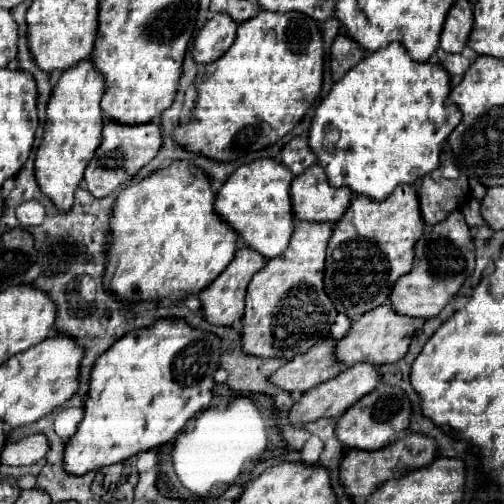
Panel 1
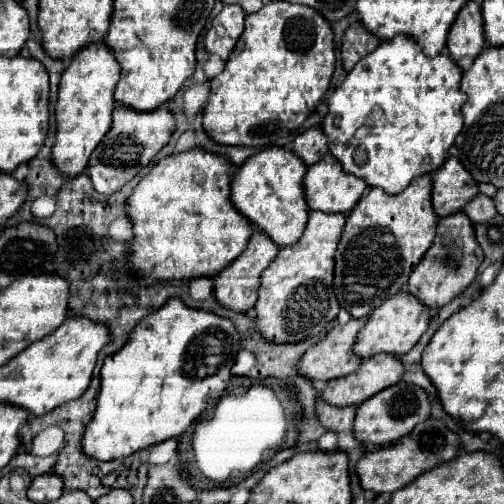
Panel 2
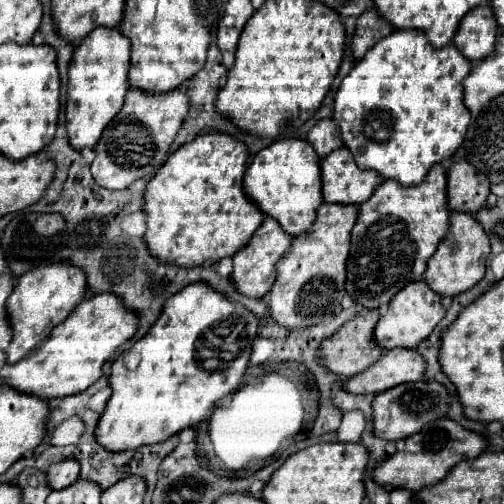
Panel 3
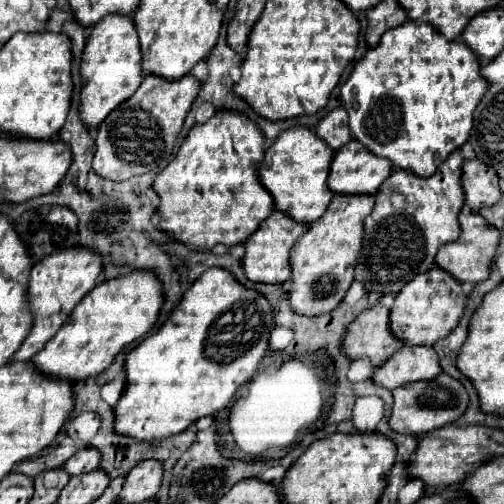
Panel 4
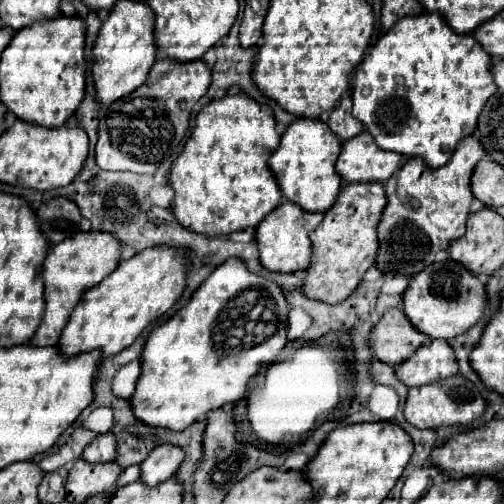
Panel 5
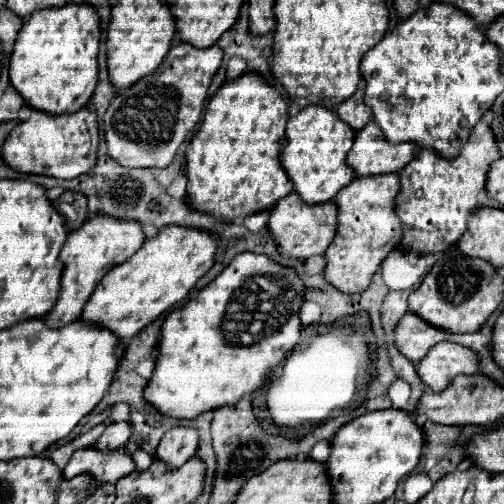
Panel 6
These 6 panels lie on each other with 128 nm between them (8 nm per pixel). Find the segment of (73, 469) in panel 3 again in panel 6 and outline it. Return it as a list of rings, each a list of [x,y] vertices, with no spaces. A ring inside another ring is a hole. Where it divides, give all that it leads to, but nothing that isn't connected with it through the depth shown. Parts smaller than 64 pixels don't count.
[[[130,420],[114,422],[114,424],[108,424],[108,428],[104,430],[104,434],[98,438],[98,442],[94,446],[98,450],[118,450],[118,448],[126,446],[130,436],[132,436]]]

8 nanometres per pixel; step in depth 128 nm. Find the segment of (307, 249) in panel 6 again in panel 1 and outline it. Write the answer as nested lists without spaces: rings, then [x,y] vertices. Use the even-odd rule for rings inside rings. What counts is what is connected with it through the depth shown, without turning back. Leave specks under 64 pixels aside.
[[[242,246],[236,250],[236,256],[232,260],[232,264],[228,264],[228,268],[208,286],[200,292],[200,300],[202,300],[202,312],[204,312],[204,318],[212,324],[218,324],[218,326],[236,326],[242,316],[244,316],[244,310],[246,310],[246,288],[248,288],[248,282],[252,280],[252,276],[266,264],[268,260],[248,248],[248,246]]]

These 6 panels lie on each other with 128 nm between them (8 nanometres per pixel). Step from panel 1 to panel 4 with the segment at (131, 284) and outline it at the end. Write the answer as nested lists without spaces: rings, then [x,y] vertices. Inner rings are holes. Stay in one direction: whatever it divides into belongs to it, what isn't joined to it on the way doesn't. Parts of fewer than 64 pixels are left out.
[[[218,110],[208,122],[196,124],[184,138],[176,158],[156,176],[154,188],[160,196],[160,228],[172,234],[176,240],[188,244],[190,248],[208,248],[216,244],[234,246],[244,242],[262,220],[274,212],[272,194],[266,192],[258,178],[258,166],[266,152],[266,138],[260,128],[244,112]]]

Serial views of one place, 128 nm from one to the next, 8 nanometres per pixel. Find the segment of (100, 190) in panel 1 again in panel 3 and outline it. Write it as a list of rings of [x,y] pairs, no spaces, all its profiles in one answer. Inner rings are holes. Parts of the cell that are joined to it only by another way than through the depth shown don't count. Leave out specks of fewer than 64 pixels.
[[[132,88],[124,98],[122,110],[104,128],[98,144],[94,146],[96,150],[96,158],[92,162],[94,180],[108,190],[124,190],[138,178],[154,176],[166,162],[170,144],[174,142],[188,114],[188,106],[190,106],[188,94],[182,88],[174,88],[172,92],[164,92],[160,96],[148,94],[140,88]]]

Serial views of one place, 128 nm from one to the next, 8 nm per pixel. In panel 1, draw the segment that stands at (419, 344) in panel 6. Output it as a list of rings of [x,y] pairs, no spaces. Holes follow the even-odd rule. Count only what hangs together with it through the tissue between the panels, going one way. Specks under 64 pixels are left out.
[[[334,338],[314,344],[306,354],[294,356],[290,362],[278,368],[270,382],[294,396],[300,396],[320,382],[336,378],[344,370],[342,362],[336,358],[336,344],[338,340]]]

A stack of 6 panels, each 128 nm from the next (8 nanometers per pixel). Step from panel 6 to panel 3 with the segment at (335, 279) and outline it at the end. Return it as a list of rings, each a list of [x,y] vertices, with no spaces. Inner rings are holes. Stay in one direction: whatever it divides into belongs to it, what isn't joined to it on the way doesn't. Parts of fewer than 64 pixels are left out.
[[[322,204],[316,224],[294,238],[290,250],[278,260],[278,278],[268,292],[270,314],[286,328],[308,328],[320,324],[324,314],[338,312],[344,296],[346,260],[350,256],[350,232],[358,218],[358,204]]]

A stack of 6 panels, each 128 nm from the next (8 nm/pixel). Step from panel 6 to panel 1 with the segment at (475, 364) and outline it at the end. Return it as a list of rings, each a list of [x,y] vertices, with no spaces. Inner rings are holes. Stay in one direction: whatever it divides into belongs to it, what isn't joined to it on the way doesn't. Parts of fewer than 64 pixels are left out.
[[[360,362],[356,366],[350,366],[344,372],[340,372],[340,376],[336,376],[328,382],[322,382],[316,388],[304,392],[302,398],[296,402],[296,406],[292,406],[290,420],[292,420],[292,424],[300,424],[300,422],[304,424],[308,420],[316,420],[316,418],[324,418],[324,416],[326,418],[340,418],[348,406],[356,404],[362,396],[372,392],[372,388],[376,388],[380,382],[382,382],[382,376],[380,376],[380,370],[376,364]]]

